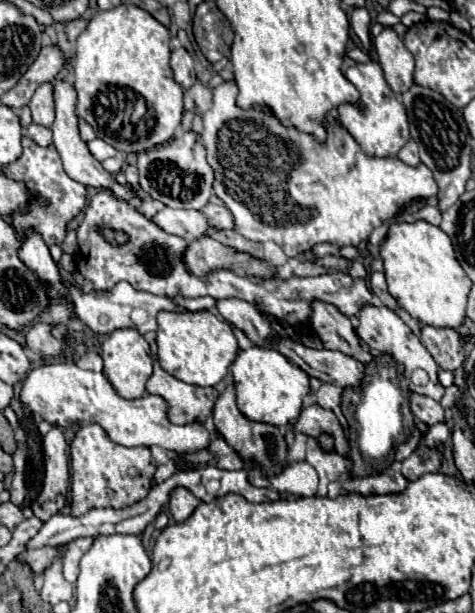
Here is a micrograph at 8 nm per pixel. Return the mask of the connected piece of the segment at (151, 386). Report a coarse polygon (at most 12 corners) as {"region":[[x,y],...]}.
{"region":[[158,363],[146,383],[164,397],[174,425],[204,423],[218,399],[214,387],[188,385]]}

